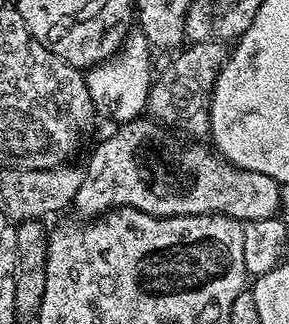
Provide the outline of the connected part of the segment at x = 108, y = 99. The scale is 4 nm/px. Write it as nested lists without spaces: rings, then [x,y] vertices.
[[[139,31],[129,32],[120,52],[115,53],[109,61],[100,65],[93,65],[87,70],[84,82],[90,91],[92,106],[102,118],[109,117],[115,123],[133,121],[141,116],[148,108],[148,92],[152,89],[154,68],[152,69],[154,50],[146,39],[146,35]]]

